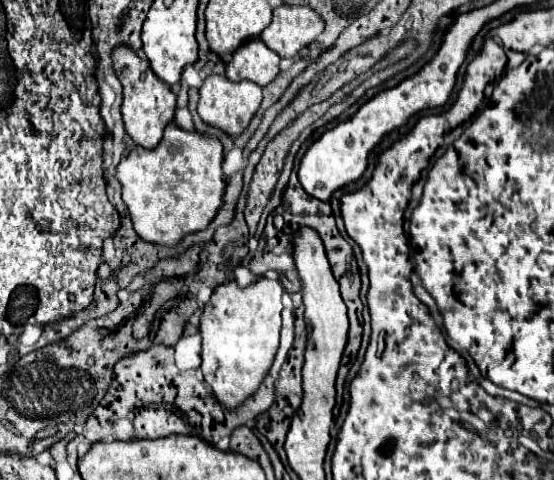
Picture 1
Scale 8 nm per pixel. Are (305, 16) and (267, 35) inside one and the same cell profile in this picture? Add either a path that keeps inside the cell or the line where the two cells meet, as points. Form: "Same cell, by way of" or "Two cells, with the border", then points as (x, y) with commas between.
Same cell, by way of (303, 23), (285, 32)

